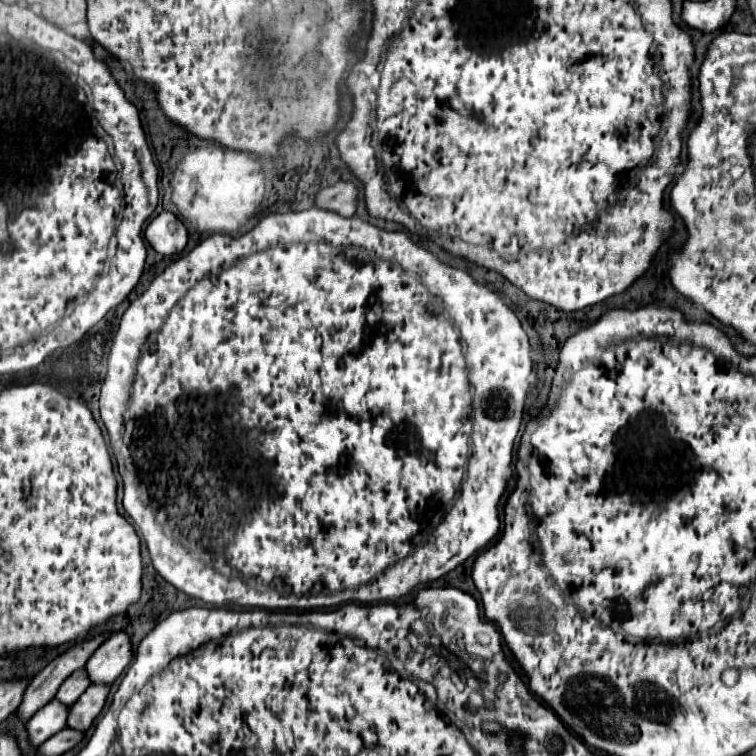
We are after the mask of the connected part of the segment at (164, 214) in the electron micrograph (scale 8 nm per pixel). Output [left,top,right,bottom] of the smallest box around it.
[145,211,187,255]

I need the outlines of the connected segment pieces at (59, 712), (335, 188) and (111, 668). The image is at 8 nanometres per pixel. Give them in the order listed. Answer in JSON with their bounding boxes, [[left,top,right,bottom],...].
[[27,699,69,745],[315,181,357,217],[85,631,133,685]]

